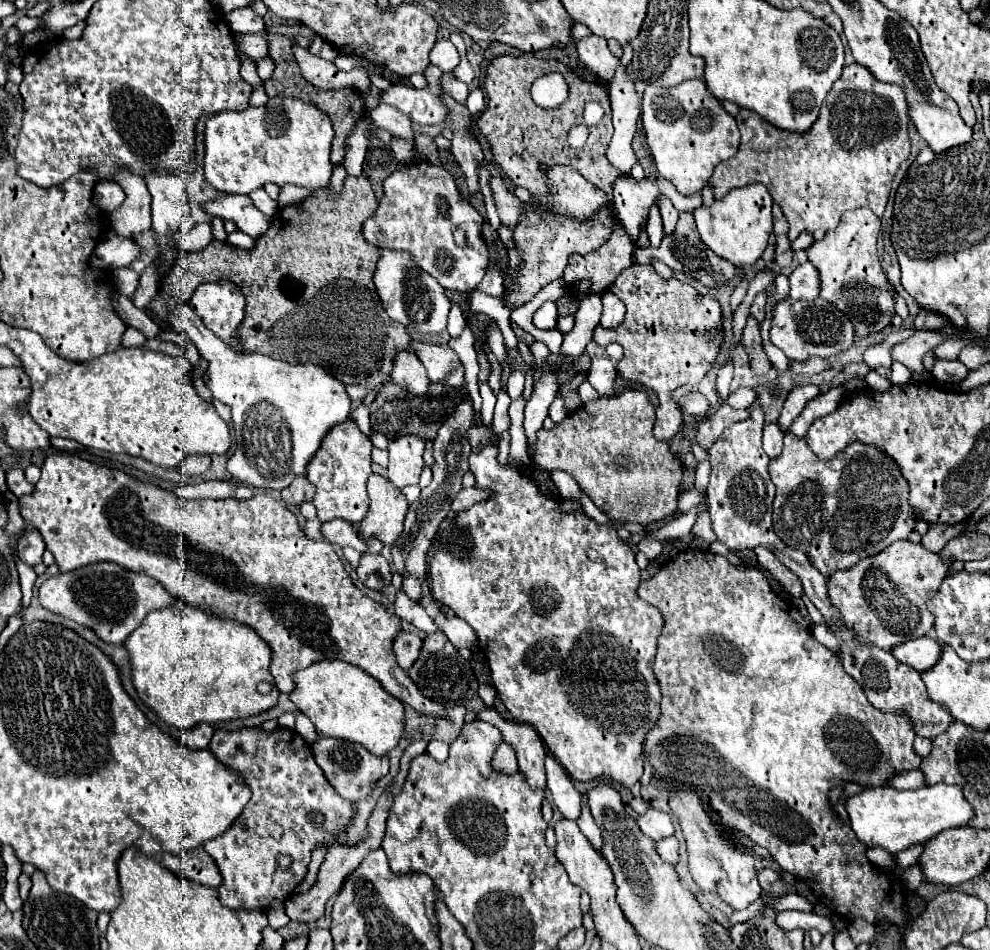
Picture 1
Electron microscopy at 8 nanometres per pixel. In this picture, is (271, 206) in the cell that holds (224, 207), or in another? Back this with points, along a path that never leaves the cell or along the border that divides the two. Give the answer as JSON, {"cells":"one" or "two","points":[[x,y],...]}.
{"cells":"two","points":[[250,195],[250,198],[252,199],[254,206],[258,210],[260,210],[260,212],[262,212],[264,216],[271,217]]}

